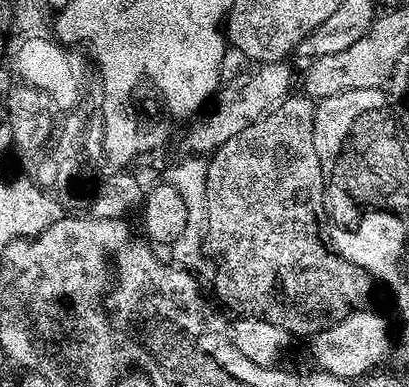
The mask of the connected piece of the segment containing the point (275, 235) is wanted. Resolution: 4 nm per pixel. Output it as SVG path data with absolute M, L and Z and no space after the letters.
M291 95L284 101L278 102L274 109L269 109L261 117L254 121L247 122L244 131L236 131L228 143L224 143L219 149L214 150L209 158L206 181L206 207L207 227L205 248L214 252L216 260L222 264L222 269L226 272L226 281L230 284L230 289L234 292L233 309L235 314L256 317L266 320L274 325L282 326L286 331L293 332L296 328L304 329L308 335L312 335L322 328L326 323L333 323L346 317L351 311L359 310L367 304L370 297L370 285L372 278L361 266L354 264L349 256L337 257L328 246L322 242L322 237L318 234L318 212L321 214L324 209L324 194L326 183L322 180L322 168L320 167L320 155L316 151L314 142L314 106L315 102L305 95Z

